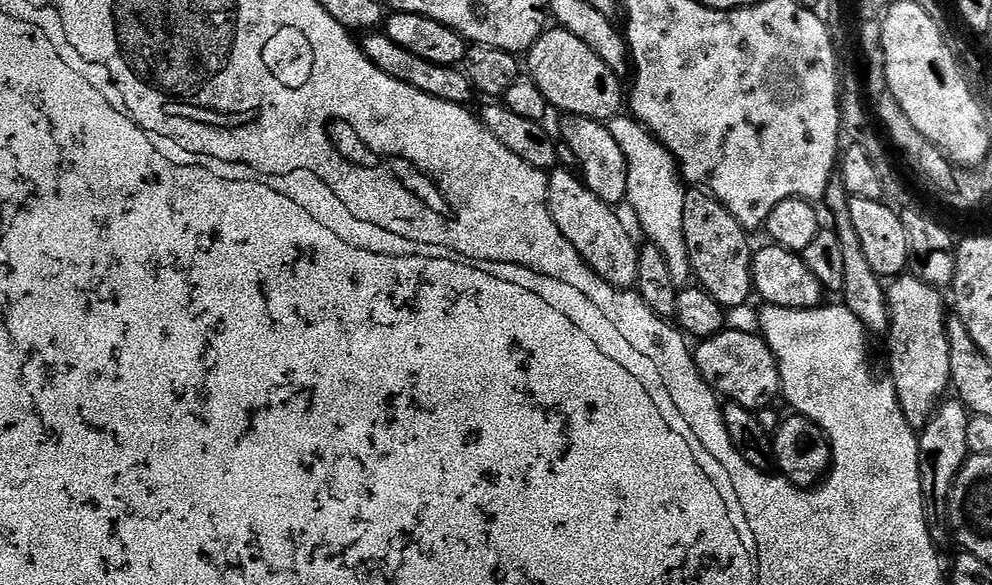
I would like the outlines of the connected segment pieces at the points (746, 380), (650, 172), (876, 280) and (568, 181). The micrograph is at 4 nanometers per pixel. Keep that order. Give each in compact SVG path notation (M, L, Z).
M721 330L715 336L701 339L697 343L700 345L695 345L694 355L696 368L717 397L751 410L761 410L760 408L774 403L776 396L778 400L781 395L780 368L776 364L775 352L770 350L770 346L764 340L763 335L753 332L727 332L727 330Z
M621 114L607 121L610 134L614 134L614 142L622 146L622 154L626 154L628 167L627 207L632 207L636 220L647 239L664 252L669 264L679 266L688 259L688 247L684 237L684 215L686 214L686 184L680 175L680 165L635 116Z
M832 182L828 185L828 194L826 197L826 205L832 211L832 216L836 219L834 231L836 237L842 242L842 254L844 255L846 265L846 278L842 295L844 295L843 303L851 308L852 313L863 322L865 329L869 333L880 334L887 333L890 317L888 314L888 293L886 284L882 277L873 270L867 256L862 250L862 242L858 238L858 230L852 228L852 219L850 218L850 206L848 205L850 197L844 190L843 183Z
M553 169L548 181L548 203L559 232L608 284L618 290L633 289L640 281L639 243L636 244L611 205L594 195L574 172L562 169Z

